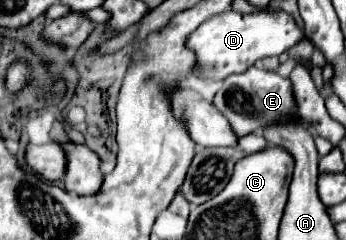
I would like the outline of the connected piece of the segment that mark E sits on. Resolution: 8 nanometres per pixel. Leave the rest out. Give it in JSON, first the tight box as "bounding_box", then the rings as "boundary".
{"bounding_box":[215,66,303,136],"boundary":[[[251,66],[243,74],[227,76],[221,90],[215,94],[215,106],[231,122],[237,136],[263,132],[267,126],[279,122],[295,122],[295,120],[303,122],[303,118],[297,114],[291,80],[279,76],[277,72],[269,72],[257,66]]]}

